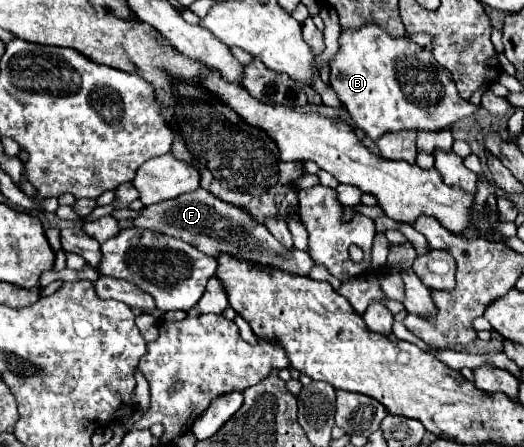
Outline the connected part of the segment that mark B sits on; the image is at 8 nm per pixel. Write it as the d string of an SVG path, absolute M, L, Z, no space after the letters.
M365 24L359 30L341 30L339 34L339 52L331 60L331 88L337 92L339 100L349 110L353 122L371 138L377 140L385 132L399 130L443 130L449 128L455 120L465 118L479 110L471 102L463 100L457 94L451 74L435 62L433 54L425 48L419 48L415 42L405 38L391 38L381 26Z

